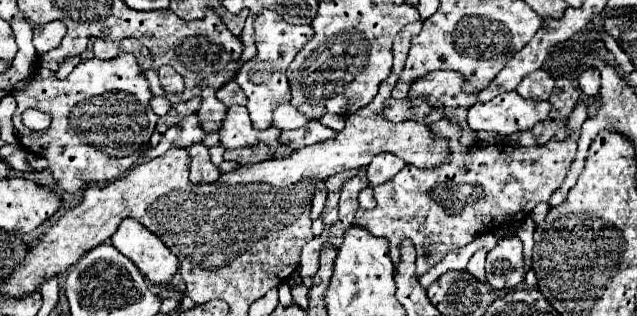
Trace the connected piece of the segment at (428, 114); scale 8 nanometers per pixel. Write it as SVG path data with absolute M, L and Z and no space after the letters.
M416 98L416 100L388 100L386 108L384 108L386 118L390 120L416 120L420 124L434 124L442 118L442 112L438 112L436 108L432 108L426 100Z

